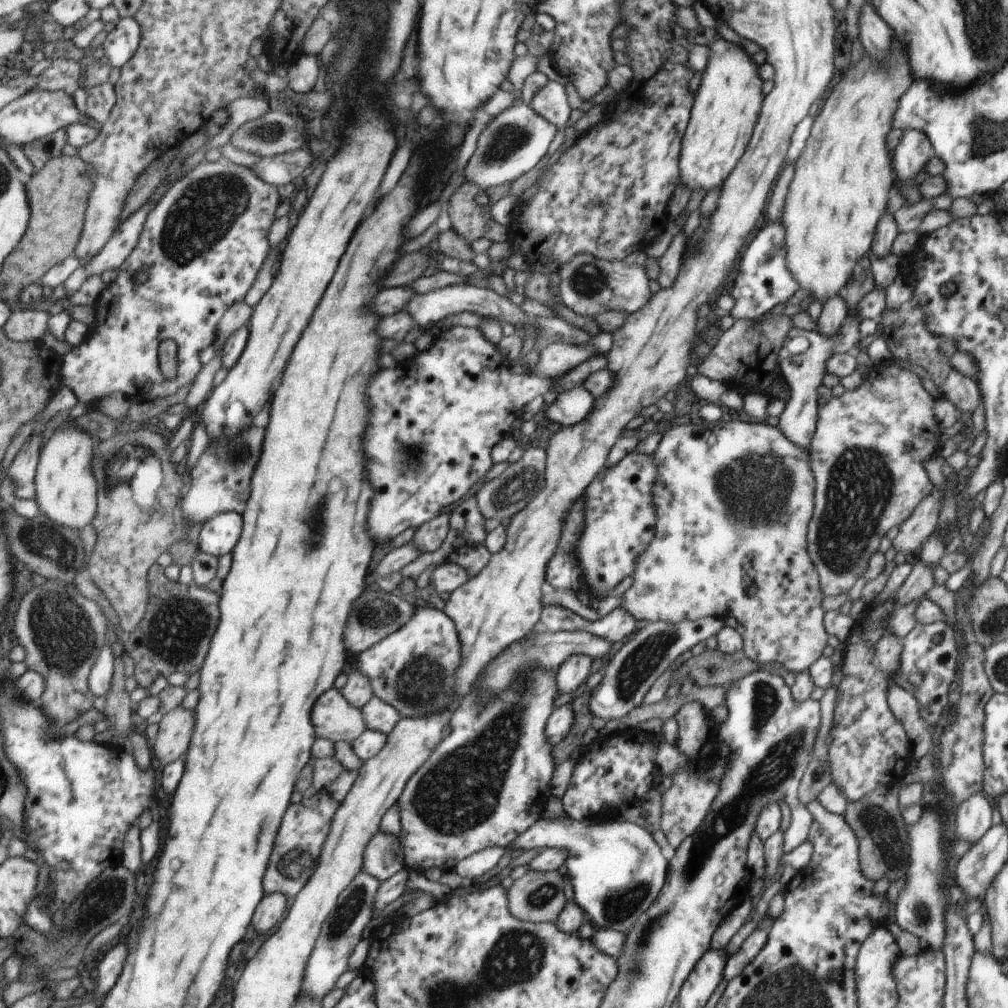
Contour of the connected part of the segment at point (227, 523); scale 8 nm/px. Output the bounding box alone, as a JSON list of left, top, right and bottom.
[200,511,244,556]

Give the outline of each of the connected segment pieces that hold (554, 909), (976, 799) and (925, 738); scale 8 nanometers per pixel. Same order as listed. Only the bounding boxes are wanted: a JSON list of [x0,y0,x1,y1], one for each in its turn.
[[508,870,566,923],[956,791,993,845],[887,684,933,759]]

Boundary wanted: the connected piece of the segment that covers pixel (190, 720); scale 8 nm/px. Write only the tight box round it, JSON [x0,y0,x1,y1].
[154,704,198,766]

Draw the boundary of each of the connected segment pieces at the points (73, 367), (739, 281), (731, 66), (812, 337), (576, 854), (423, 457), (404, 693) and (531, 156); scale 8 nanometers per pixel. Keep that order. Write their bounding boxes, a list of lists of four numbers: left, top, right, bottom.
[[62,158,282,403],[730,222,799,319],[679,38,763,188],[778,285,886,449],[455,818,669,932],[370,326,607,540],[354,601,463,719],[466,98,557,188]]

